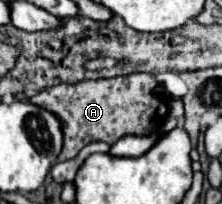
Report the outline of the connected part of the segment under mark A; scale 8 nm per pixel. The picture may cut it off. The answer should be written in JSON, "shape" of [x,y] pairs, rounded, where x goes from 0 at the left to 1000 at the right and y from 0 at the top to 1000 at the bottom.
{"shape":[[[586,358],[450,397],[387,387],[360,407],[270,407],[252,426],[198,436],[162,475],[144,475],[144,505],[243,554],[270,583],[288,711],[261,789],[297,789],[342,770],[378,711],[423,691],[514,711],[568,662],[703,652],[757,564],[757,485],[685,446],[703,417],[712,397],[667,358]]]}

